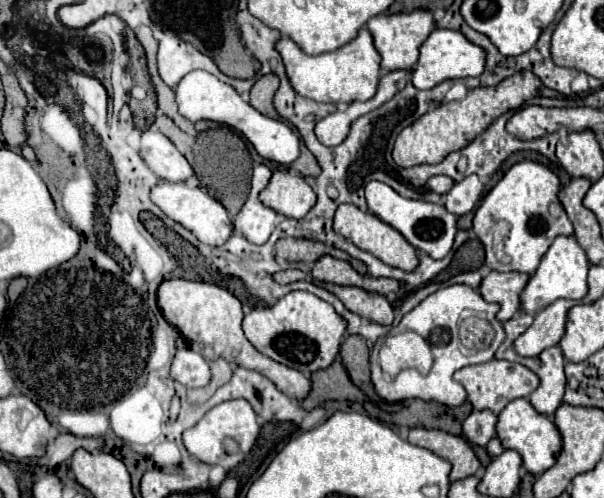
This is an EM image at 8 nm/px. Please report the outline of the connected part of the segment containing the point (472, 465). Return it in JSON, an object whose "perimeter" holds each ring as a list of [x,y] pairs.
{"perimeter":[[[412,428],[408,434],[408,442],[420,448],[434,452],[436,456],[448,460],[452,464],[450,482],[468,478],[478,474],[480,462],[468,442],[462,436],[452,436],[442,430],[428,430],[428,428]]]}

